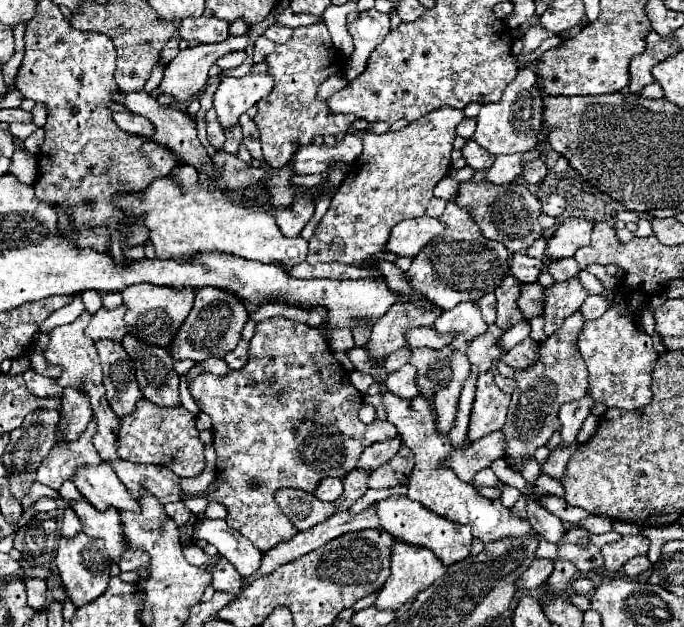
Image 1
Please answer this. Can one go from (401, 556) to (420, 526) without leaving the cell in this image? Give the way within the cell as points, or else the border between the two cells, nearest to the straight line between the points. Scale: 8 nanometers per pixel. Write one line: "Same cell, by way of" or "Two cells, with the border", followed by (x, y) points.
Two cells, with the border (397, 541), (403, 542), (404, 544), (411, 544), (414, 546), (423, 546), (424, 548), (431, 550), (444, 563), (444, 566), (447, 567)

